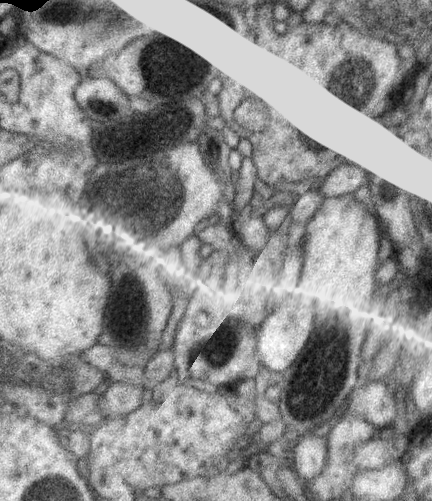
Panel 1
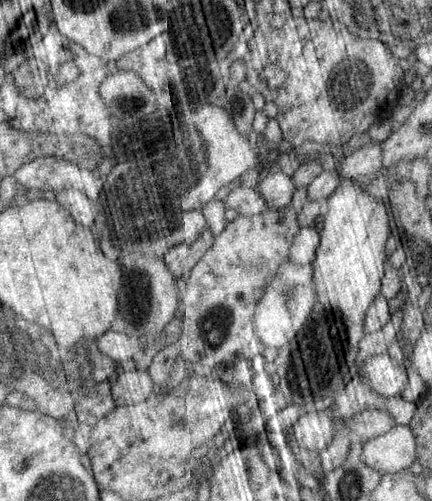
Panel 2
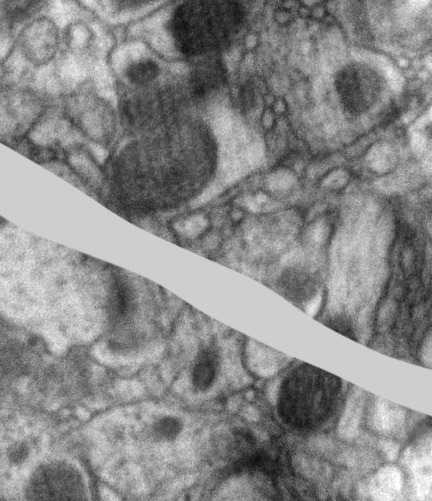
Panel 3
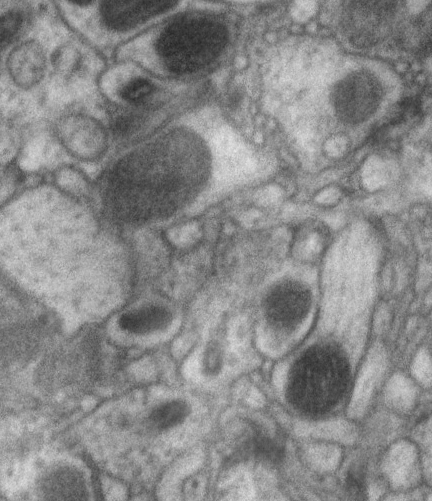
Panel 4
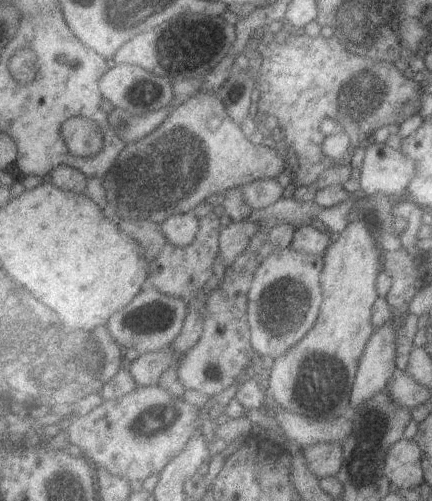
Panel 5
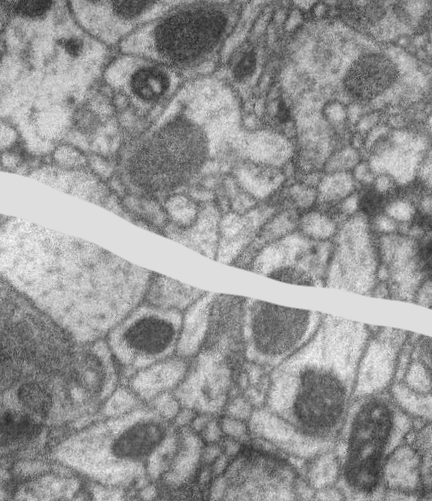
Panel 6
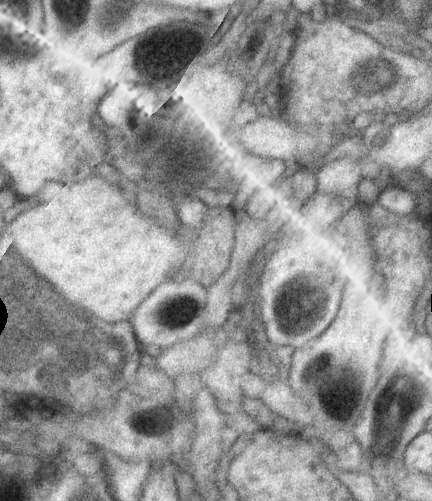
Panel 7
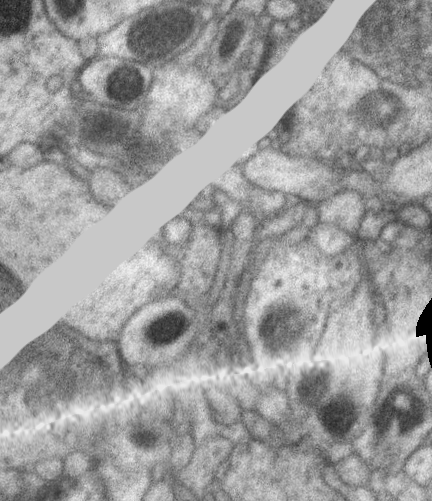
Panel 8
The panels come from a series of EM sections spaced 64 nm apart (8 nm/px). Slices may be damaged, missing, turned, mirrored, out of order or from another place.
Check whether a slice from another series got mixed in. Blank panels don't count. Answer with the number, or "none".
none

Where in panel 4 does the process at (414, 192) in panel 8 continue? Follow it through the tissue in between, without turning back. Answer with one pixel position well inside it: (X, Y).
(383, 170)

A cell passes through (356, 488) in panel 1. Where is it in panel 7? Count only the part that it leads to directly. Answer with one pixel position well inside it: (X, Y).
(424, 454)

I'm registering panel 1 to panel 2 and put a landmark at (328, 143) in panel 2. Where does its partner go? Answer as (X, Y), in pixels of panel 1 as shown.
(301, 182)

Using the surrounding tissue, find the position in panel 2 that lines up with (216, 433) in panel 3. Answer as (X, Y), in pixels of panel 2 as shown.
(223, 404)

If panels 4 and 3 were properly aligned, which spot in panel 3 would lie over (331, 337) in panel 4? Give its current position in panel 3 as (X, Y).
(339, 321)

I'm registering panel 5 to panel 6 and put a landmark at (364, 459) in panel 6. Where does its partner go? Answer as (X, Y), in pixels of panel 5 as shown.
(366, 450)

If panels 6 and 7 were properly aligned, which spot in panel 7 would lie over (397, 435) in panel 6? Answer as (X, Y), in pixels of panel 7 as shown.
(417, 421)

